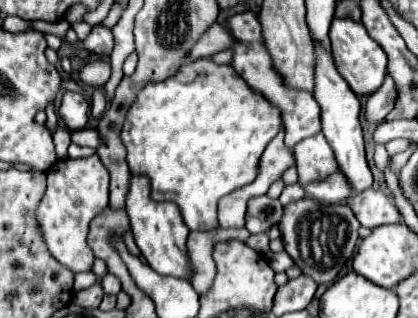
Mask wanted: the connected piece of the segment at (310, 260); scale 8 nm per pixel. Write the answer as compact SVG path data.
M304 197L284 207L278 227L286 253L294 259L302 273L312 277L316 283L332 283L342 271L344 263L354 255L360 223L348 205L328 205Z

